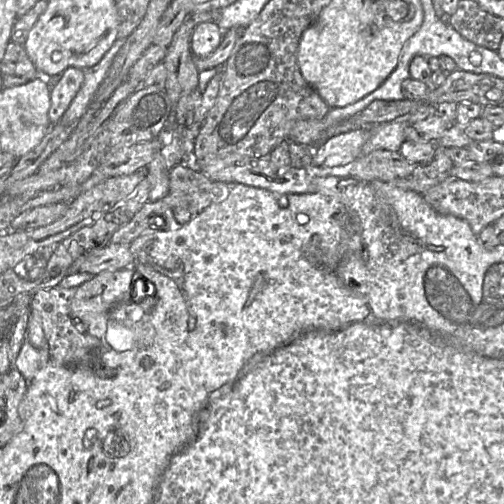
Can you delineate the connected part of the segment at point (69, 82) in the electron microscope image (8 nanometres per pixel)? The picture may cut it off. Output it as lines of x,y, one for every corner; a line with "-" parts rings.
69,67
59,75
58,81
50,87
49,121
56,124
79,92
85,79
85,70

